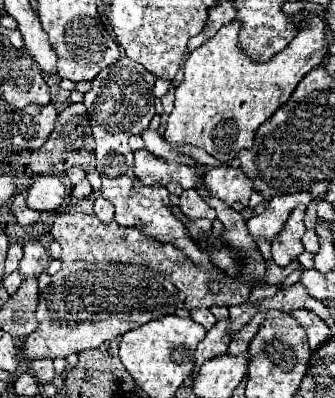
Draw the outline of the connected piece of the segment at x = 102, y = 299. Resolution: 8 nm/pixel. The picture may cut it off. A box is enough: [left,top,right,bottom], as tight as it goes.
[24,197,252,361]

